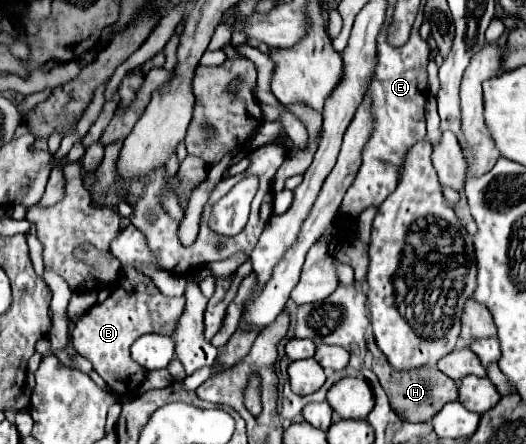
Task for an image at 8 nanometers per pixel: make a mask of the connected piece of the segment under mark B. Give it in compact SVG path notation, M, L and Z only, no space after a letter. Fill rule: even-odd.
M125 268L115 282L113 292L101 304L91 306L77 322L71 332L77 354L85 356L95 372L107 382L109 390L119 392L123 398L133 398L145 380L145 370L131 358L131 344L149 332L173 334L183 314L185 298L171 298L151 282L151 278L139 274L135 268Z

